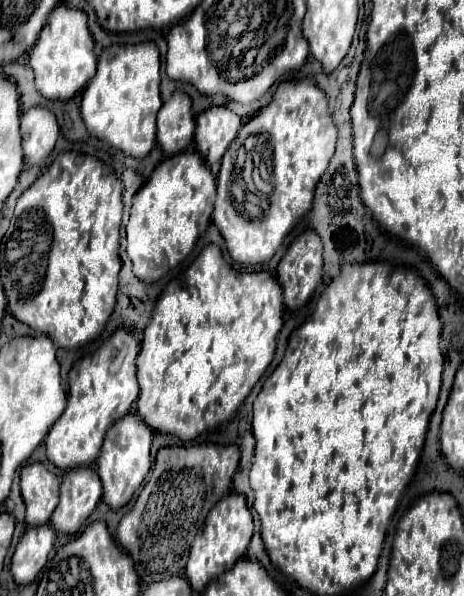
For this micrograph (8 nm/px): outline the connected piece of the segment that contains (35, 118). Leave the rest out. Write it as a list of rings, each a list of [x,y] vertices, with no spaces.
[[[33,108],[25,112],[21,116],[21,136],[25,168],[39,166],[51,154],[59,136],[55,116],[47,108]]]

